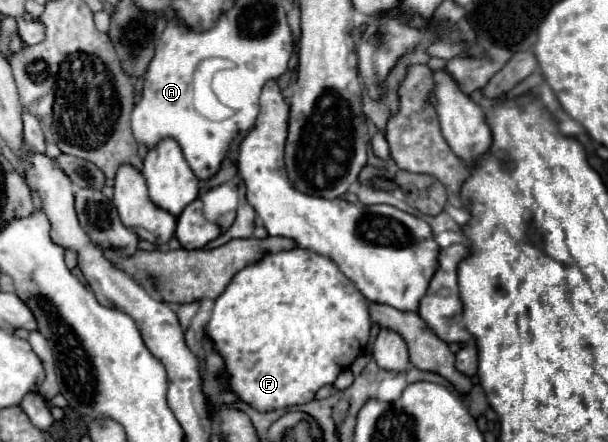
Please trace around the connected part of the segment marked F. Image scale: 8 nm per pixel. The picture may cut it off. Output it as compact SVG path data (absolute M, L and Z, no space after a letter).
M302 247L268 253L238 271L226 291L216 299L206 325L208 337L226 361L230 391L258 411L284 409L312 401L320 387L332 385L336 377L362 355L370 341L370 331L372 323L366 297L342 275L330 257Z

